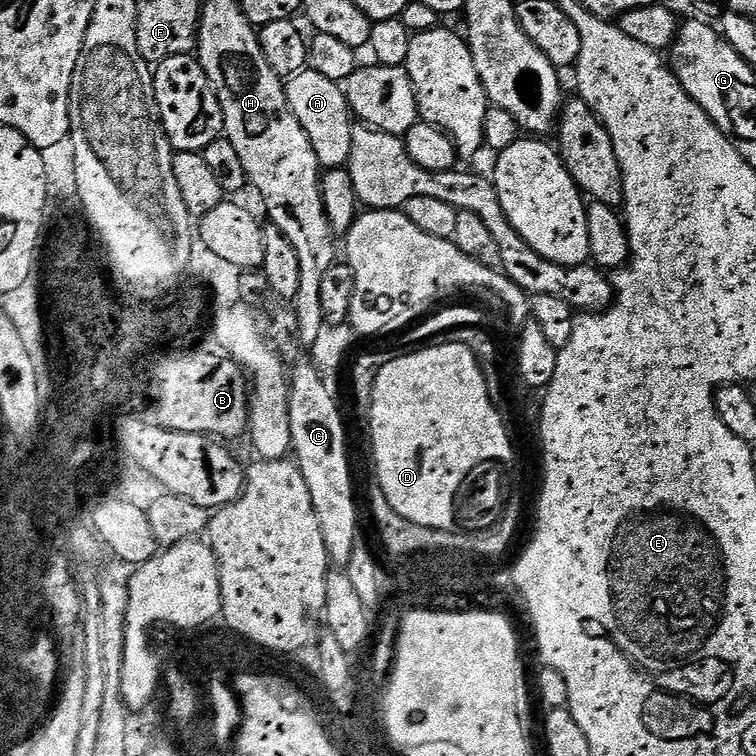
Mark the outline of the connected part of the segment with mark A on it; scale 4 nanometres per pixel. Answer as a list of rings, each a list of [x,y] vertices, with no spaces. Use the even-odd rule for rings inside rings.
[[[307,67],[297,76],[287,77],[286,91],[290,110],[294,118],[298,118],[302,130],[306,130],[306,138],[310,138],[310,146],[314,146],[314,154],[321,169],[343,169],[350,158],[350,142],[354,127],[352,107],[348,104],[343,87],[314,71],[312,67]]]

